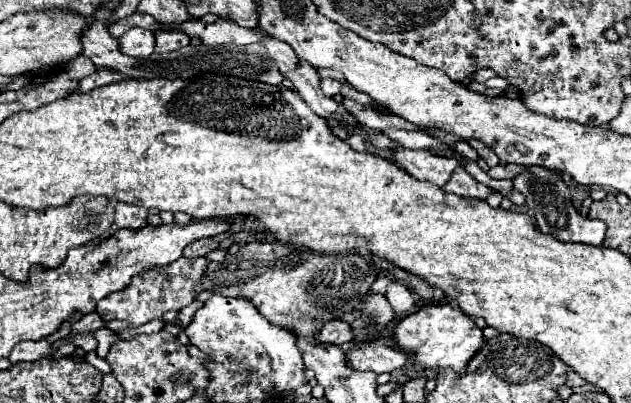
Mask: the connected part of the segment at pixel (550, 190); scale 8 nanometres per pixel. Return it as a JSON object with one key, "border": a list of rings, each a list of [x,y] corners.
{"border":[[[529,166],[525,172],[521,172],[515,180],[515,190],[521,192],[527,200],[527,206],[533,210],[537,228],[543,234],[551,234],[561,242],[573,242],[573,244],[589,244],[589,246],[601,246],[607,226],[601,220],[591,220],[581,216],[573,204],[571,204],[571,192],[565,186],[561,174],[555,174],[553,170],[541,168],[541,166]]]}

